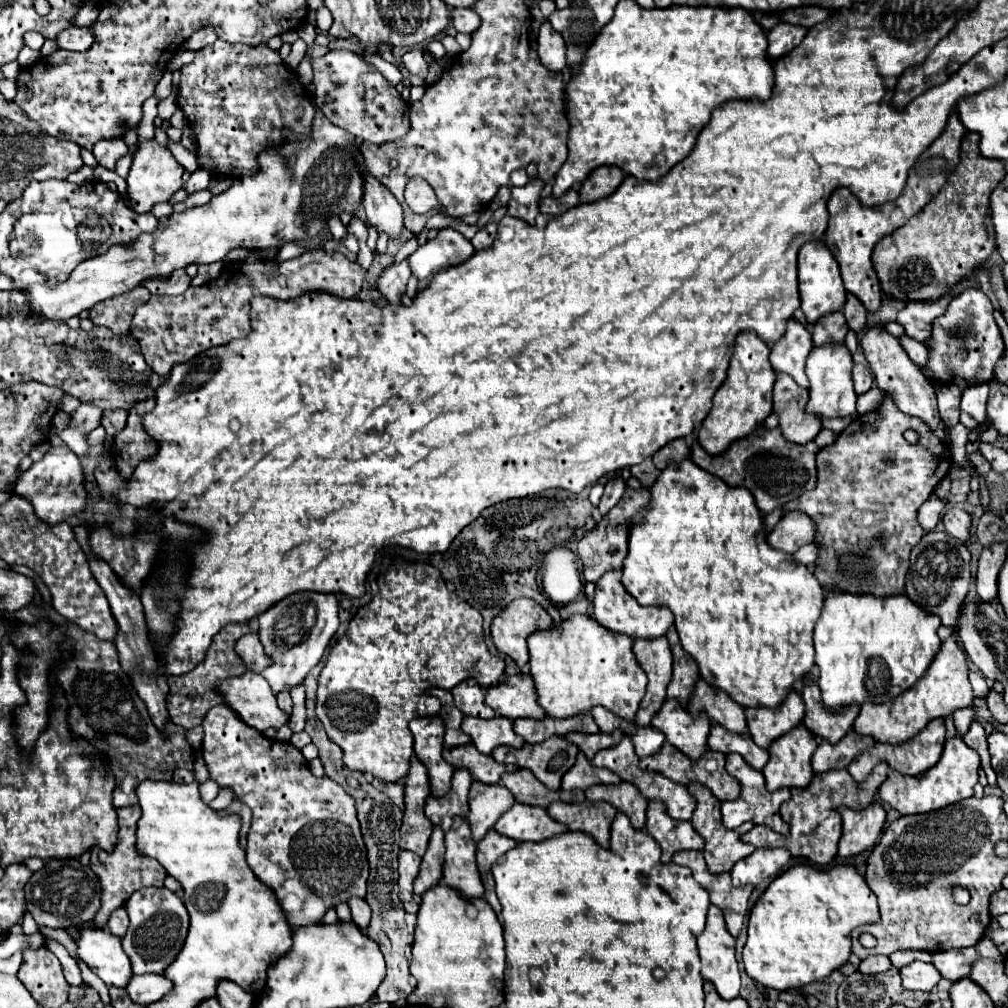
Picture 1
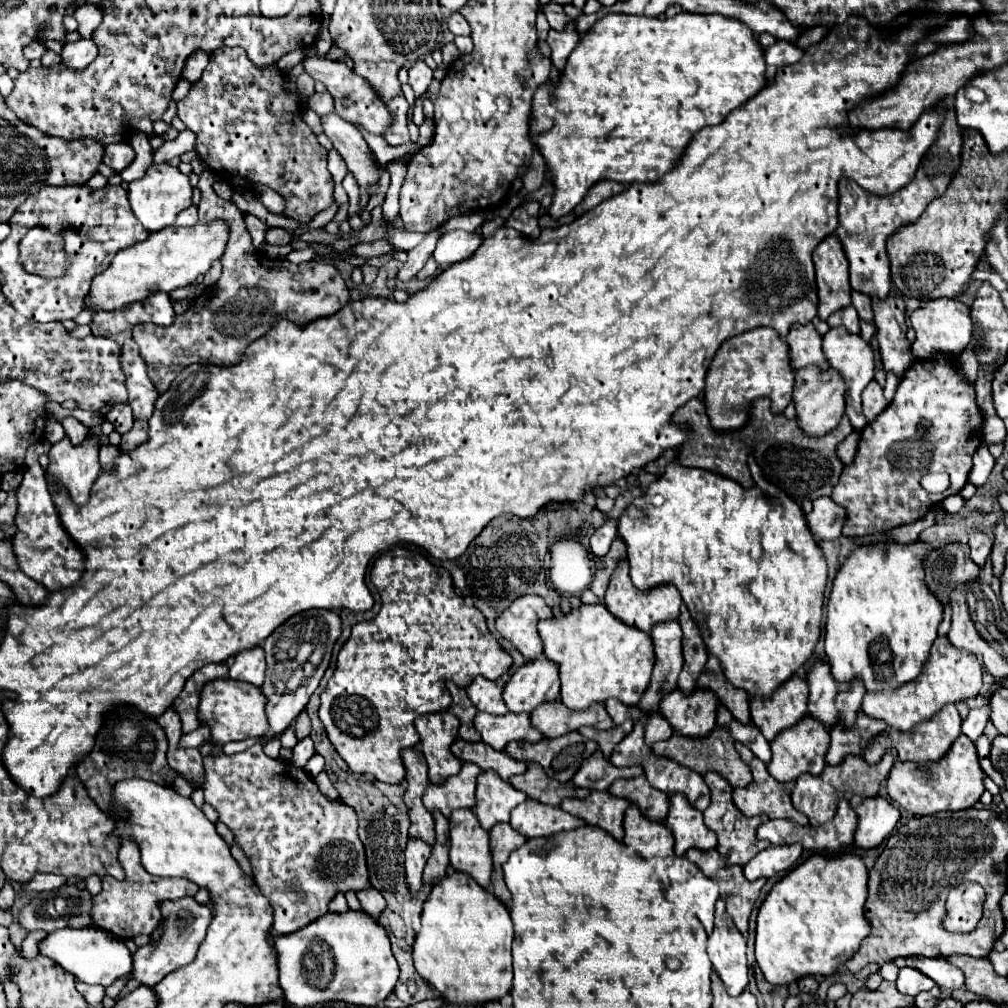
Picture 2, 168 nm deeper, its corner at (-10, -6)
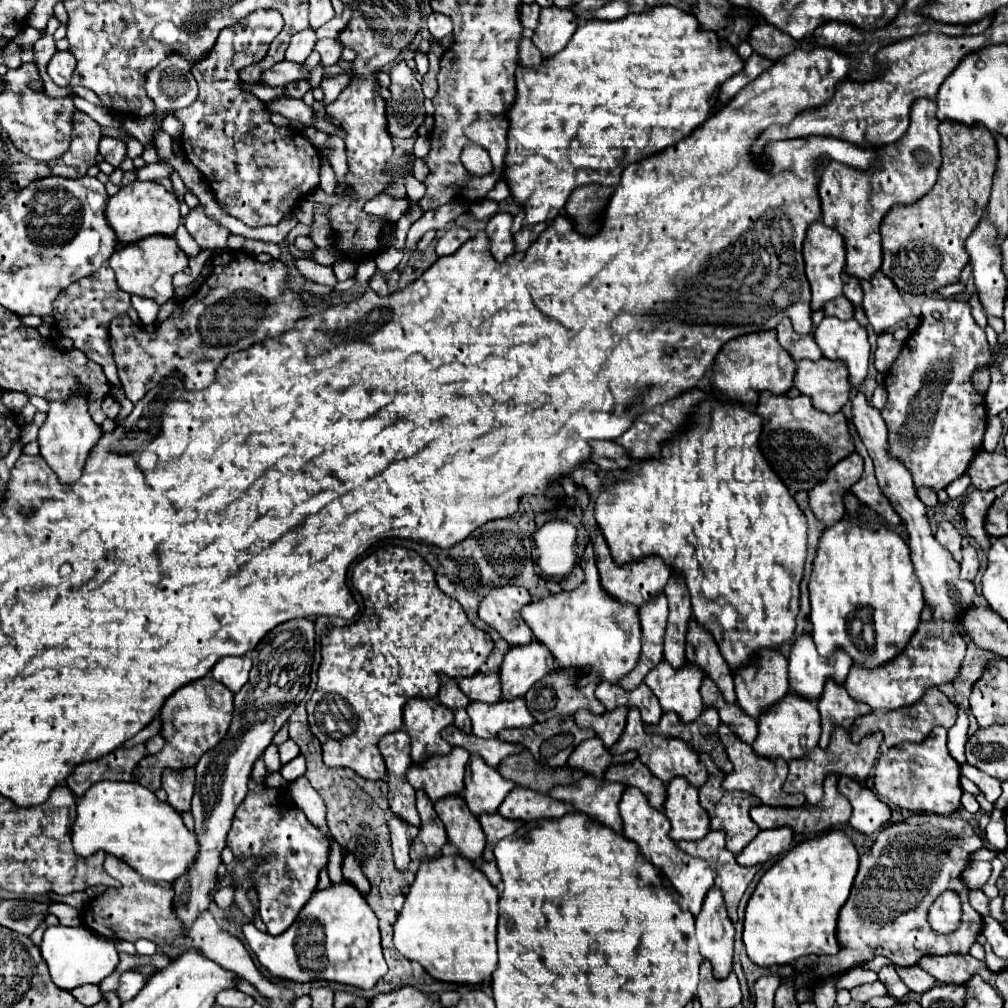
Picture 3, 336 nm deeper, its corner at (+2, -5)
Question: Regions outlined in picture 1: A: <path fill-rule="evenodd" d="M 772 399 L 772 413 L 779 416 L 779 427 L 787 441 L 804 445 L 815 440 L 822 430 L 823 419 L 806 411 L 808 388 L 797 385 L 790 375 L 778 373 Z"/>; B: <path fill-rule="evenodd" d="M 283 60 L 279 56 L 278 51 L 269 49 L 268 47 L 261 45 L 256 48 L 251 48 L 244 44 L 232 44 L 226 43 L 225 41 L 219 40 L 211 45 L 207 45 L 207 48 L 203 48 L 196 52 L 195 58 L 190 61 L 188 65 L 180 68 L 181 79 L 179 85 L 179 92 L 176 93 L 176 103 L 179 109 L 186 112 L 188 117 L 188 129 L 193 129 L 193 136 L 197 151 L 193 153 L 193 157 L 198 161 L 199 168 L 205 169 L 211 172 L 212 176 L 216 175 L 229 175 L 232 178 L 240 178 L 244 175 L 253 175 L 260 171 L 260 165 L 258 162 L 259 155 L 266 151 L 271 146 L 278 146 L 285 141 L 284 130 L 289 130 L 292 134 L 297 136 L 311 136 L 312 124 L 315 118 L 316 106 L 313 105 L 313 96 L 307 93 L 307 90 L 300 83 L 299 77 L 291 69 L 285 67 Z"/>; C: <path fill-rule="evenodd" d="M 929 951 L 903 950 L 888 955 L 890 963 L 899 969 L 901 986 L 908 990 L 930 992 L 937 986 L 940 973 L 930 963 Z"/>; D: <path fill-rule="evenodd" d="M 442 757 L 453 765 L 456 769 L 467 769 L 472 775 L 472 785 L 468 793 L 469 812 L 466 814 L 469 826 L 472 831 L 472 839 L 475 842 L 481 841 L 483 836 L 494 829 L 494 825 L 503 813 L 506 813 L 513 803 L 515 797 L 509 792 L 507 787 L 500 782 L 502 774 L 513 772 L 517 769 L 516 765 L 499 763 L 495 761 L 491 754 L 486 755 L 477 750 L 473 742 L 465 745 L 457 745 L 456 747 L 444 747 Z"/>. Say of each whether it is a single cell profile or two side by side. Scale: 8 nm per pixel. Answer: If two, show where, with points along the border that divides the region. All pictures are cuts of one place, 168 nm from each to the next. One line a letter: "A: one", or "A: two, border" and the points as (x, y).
A: one
B: one
C: two, border (929, 963), (916, 959), (898, 968)
D: two, border (474, 780), (480, 780), (488, 784), (500, 782)

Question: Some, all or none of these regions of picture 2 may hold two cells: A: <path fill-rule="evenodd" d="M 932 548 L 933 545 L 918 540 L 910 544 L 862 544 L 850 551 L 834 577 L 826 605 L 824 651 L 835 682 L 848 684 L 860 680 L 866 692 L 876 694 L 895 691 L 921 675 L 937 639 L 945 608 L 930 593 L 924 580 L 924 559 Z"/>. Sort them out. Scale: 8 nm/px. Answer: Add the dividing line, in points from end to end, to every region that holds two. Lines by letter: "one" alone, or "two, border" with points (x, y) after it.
A: one

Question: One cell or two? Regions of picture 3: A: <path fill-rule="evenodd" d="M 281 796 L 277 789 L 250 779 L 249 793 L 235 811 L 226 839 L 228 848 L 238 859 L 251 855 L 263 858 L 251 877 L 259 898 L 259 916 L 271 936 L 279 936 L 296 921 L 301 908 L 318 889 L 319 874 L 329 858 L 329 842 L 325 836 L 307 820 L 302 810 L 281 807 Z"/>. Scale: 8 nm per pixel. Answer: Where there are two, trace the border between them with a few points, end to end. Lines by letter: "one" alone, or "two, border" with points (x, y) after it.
A: one

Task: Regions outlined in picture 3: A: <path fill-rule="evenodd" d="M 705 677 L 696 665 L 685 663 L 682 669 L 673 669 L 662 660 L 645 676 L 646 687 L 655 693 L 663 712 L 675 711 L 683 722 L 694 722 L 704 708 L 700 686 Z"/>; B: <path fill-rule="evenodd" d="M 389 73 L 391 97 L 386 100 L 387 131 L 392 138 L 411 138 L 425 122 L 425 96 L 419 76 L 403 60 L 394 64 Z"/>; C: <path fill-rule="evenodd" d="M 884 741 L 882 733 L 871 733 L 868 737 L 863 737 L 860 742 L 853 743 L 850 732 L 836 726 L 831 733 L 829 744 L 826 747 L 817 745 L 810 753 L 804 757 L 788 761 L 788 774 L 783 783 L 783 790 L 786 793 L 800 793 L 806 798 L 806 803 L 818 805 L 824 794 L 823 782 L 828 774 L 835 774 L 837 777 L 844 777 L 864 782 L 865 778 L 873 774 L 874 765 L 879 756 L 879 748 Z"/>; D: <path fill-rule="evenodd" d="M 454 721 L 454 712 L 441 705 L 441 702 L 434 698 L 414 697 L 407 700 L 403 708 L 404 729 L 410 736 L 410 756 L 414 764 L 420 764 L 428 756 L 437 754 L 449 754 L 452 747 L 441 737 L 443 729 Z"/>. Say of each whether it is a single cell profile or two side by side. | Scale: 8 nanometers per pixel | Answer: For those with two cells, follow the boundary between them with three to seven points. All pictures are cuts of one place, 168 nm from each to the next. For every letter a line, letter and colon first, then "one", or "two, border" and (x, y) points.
A: one
B: one
C: one
D: one

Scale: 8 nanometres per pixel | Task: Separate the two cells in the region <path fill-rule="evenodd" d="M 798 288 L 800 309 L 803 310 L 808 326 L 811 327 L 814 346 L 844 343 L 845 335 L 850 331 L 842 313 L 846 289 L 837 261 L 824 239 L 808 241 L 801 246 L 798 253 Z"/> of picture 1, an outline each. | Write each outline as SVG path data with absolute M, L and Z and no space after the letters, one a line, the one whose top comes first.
M824 239L808 241L801 246L798 253L798 288L800 309L803 310L809 327L815 325L823 315L842 311L846 300L846 289L844 289L837 261Z
M834 311L834 313L823 315L815 325L811 326L812 341L814 346L844 343L843 340L848 331L850 329L844 313Z

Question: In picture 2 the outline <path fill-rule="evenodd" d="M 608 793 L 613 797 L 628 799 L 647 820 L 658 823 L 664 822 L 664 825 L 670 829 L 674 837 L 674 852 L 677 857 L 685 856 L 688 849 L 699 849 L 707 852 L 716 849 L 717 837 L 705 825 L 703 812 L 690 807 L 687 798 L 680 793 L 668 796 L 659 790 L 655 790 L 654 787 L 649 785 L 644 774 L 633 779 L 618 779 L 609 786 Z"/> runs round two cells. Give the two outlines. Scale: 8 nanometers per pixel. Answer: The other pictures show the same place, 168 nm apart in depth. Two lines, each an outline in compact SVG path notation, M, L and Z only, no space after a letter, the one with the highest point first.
M644 774L631 779L618 779L608 788L613 797L628 799L649 821L662 823L669 811L669 796L649 785Z
M680 793L669 796L669 811L664 825L674 837L677 857L685 856L688 849L708 852L717 847L717 837L705 825L703 812L690 807L687 798Z

